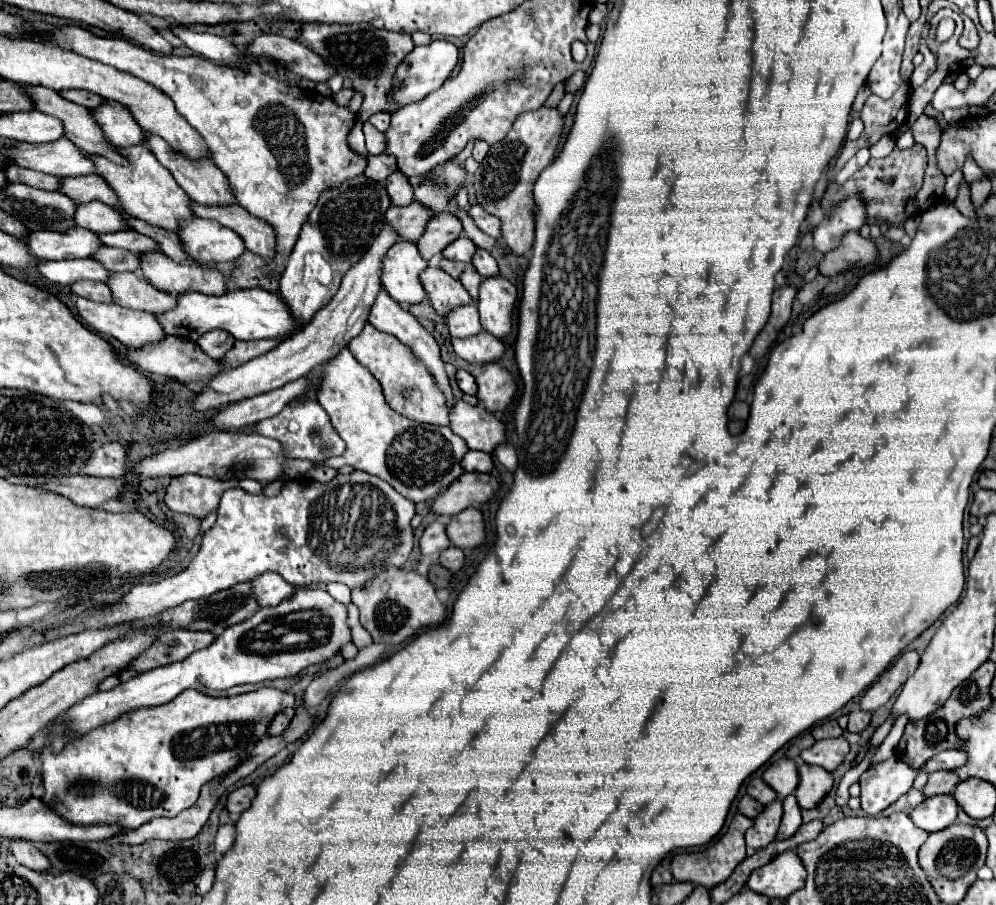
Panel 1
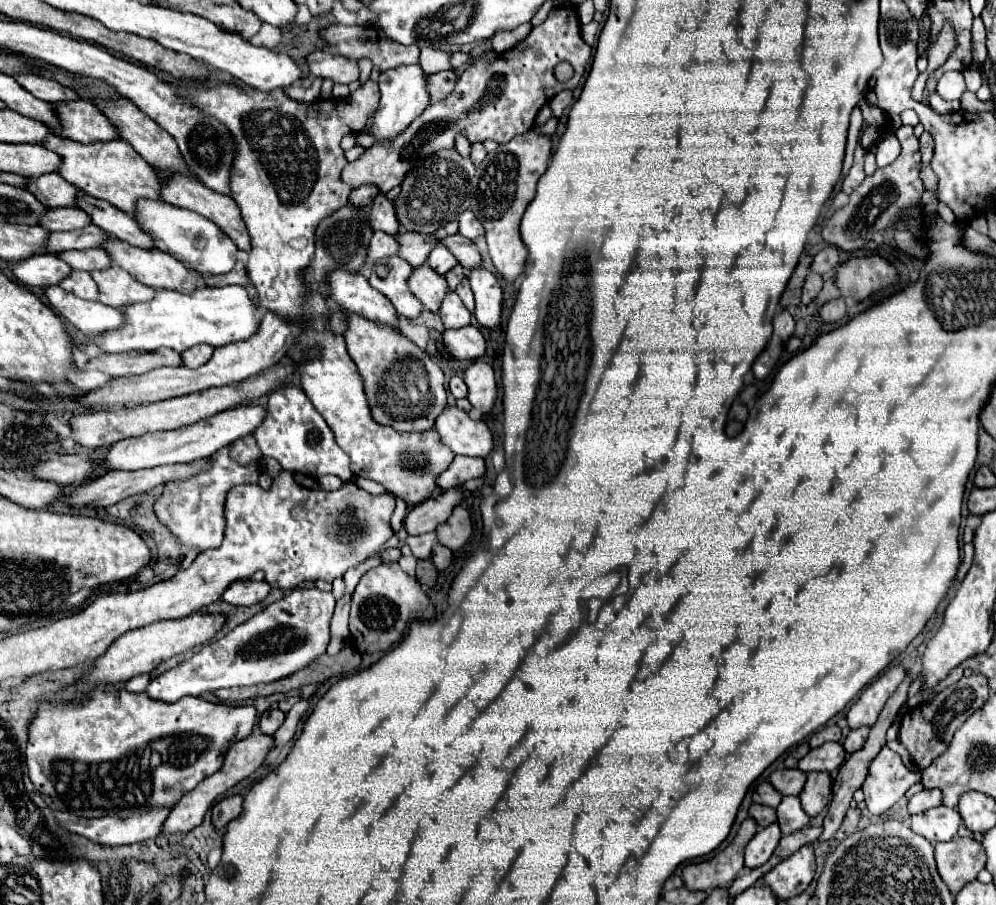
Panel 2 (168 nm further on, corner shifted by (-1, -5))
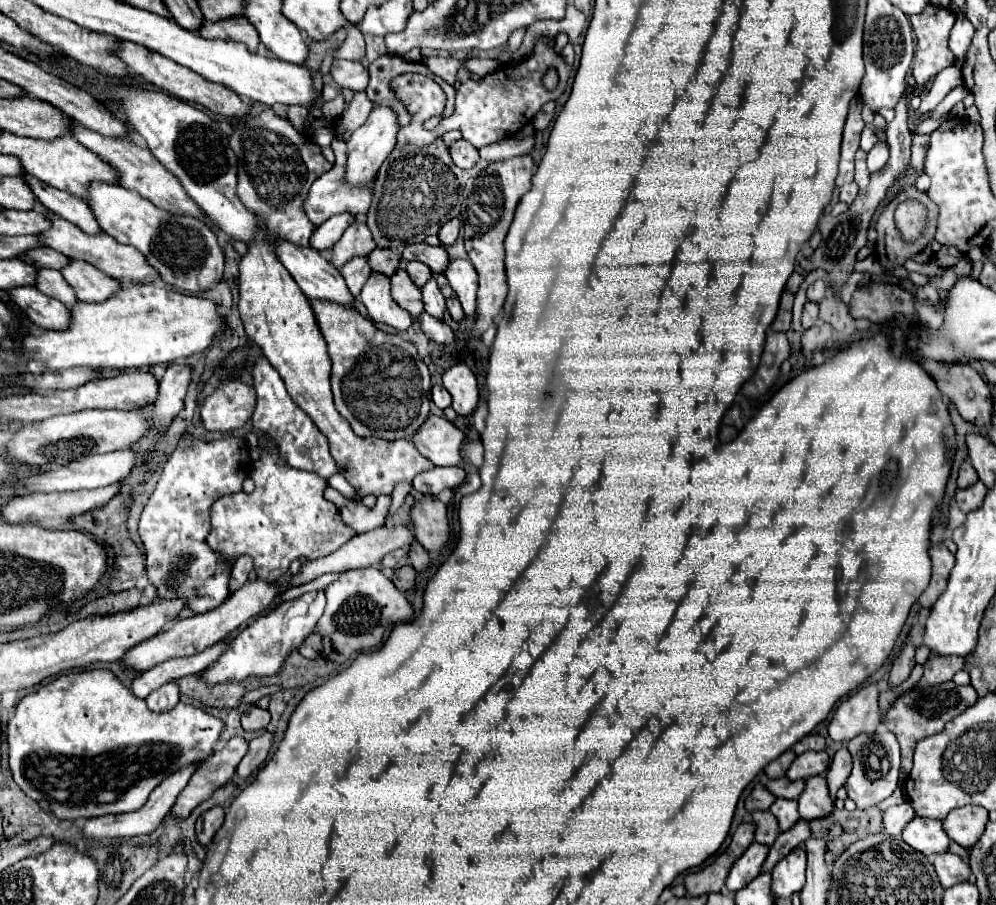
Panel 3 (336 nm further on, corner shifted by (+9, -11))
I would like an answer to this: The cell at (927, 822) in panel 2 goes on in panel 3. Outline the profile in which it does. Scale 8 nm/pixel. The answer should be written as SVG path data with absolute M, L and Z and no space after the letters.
M914 817L902 831L904 843L914 847L916 851L924 855L932 853L946 853L948 851L948 835L942 827L942 823L936 823L934 819L924 819L924 817Z

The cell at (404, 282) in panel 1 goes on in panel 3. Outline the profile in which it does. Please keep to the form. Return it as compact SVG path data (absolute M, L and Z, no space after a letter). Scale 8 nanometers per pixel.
M372 273L362 287L360 299L374 323L384 323L398 331L406 331L412 325L412 315L392 301L386 275Z

